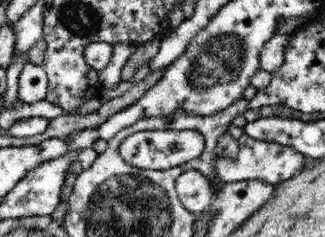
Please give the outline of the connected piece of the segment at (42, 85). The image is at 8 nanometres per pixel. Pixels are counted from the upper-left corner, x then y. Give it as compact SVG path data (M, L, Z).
M30 62L24 64L19 76L18 100L26 104L40 102L47 97L49 74L46 74L42 65Z

